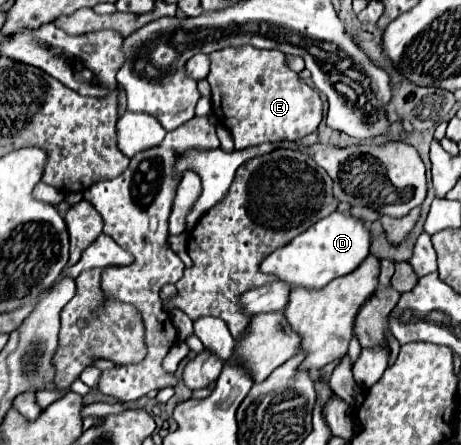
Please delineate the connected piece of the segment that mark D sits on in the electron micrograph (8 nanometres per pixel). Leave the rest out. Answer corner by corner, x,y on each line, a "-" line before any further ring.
332,212
318,220
310,230
298,234
290,244
278,248
262,262
262,272
274,274
278,280
286,280
292,286
324,288
330,280
350,274
370,254
370,228
364,220
344,212

